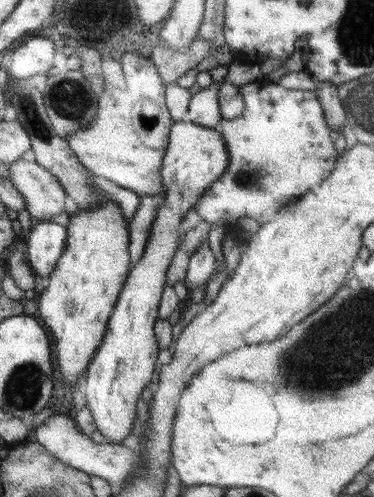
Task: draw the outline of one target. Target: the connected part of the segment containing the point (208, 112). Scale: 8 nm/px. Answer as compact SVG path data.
M212 82L208 88L192 94L190 104L188 104L188 114L190 114L190 122L204 126L204 128L214 128L220 120L220 106L218 106L218 90L220 90L220 82Z

